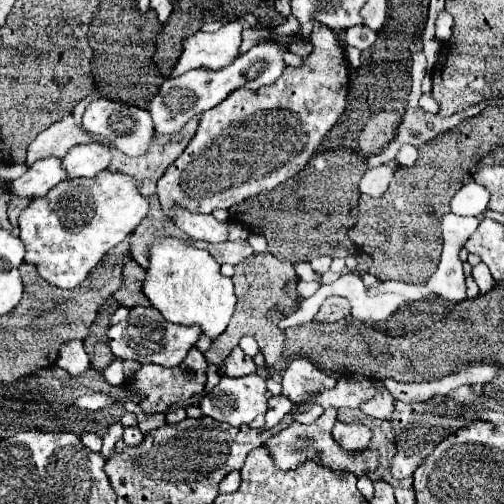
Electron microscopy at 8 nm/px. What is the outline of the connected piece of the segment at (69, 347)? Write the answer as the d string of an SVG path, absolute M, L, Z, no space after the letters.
M73 340L69 344L63 344L61 352L59 352L59 358L57 358L57 364L65 372L69 372L71 376L83 374L89 368L89 356L83 350L83 342L81 340Z

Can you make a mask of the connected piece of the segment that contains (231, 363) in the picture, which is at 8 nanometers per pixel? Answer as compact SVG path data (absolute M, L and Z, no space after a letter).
M239 346L231 350L231 354L225 358L225 376L229 378L239 378L255 372L255 362L251 356L247 356Z

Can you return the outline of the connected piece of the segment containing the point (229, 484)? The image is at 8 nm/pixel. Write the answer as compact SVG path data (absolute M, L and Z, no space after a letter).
M229 472L229 474L225 476L225 480L219 484L219 492L231 494L231 492L235 492L235 490L239 488L239 482L241 482L239 472Z

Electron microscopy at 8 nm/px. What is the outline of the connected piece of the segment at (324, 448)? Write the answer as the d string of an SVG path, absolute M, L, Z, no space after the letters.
M329 408L313 424L305 426L305 424L299 424L299 422L291 422L287 428L283 428L281 432L277 432L269 440L265 440L263 446L271 452L271 458L275 460L277 468L283 470L283 472L285 470L295 470L299 464L303 464L307 460L313 460L313 462L317 462L321 466L327 466L331 470L349 470L355 476L377 470L377 454L373 454L371 450L365 450L363 454L357 454L357 456L349 456L347 452L343 452L343 448L331 436L331 428L333 428L335 420L337 420L337 412L335 412L335 408Z

